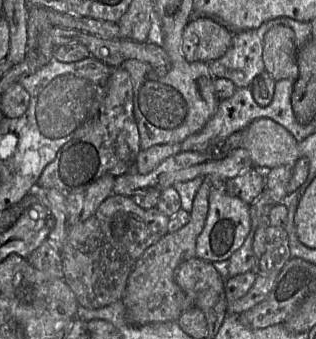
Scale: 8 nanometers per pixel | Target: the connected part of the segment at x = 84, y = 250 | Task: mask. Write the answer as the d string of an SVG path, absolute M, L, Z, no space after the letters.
M112 194L87 220L70 226L61 251L63 280L76 296L81 307L98 309L117 300L123 300L127 282L137 260L151 245L168 233L170 218L156 207L143 209L132 197Z

